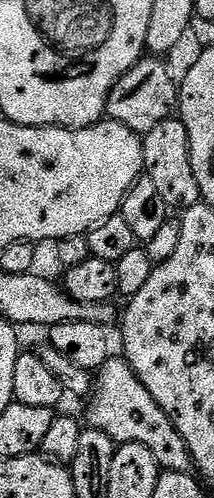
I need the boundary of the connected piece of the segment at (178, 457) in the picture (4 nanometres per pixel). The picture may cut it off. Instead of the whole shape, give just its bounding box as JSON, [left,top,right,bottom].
[86,358,192,472]

